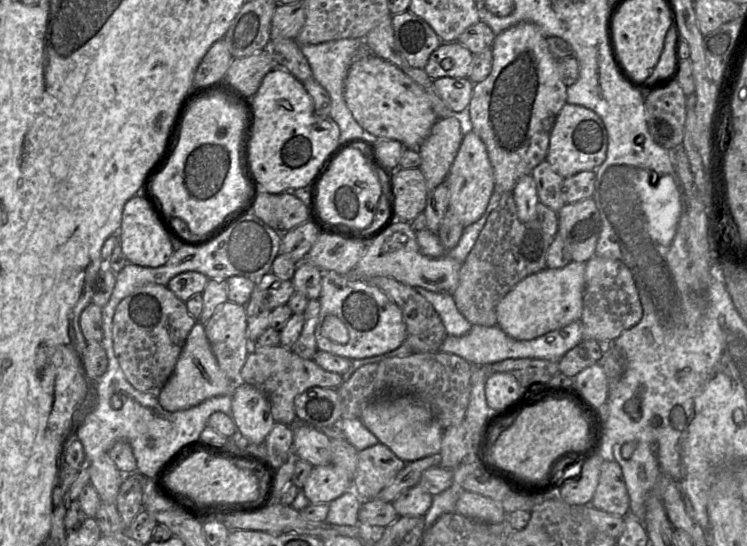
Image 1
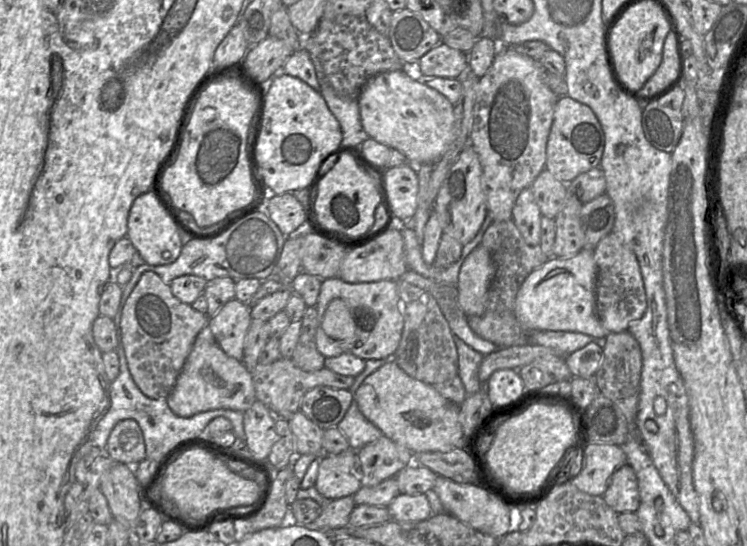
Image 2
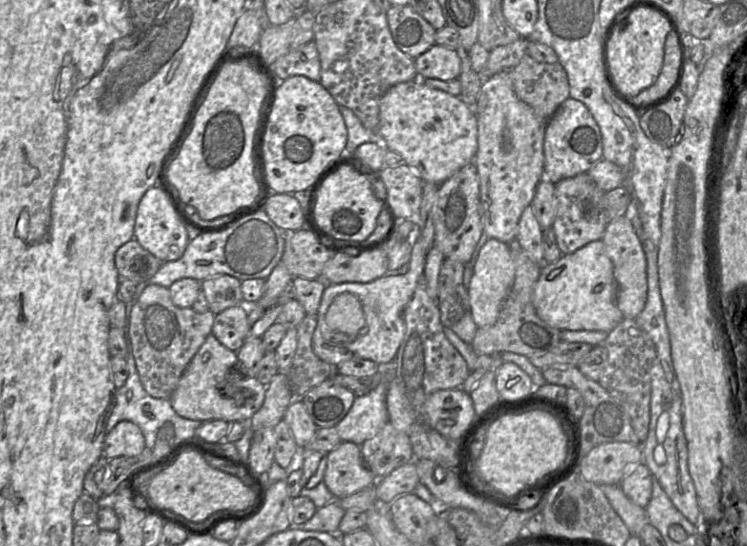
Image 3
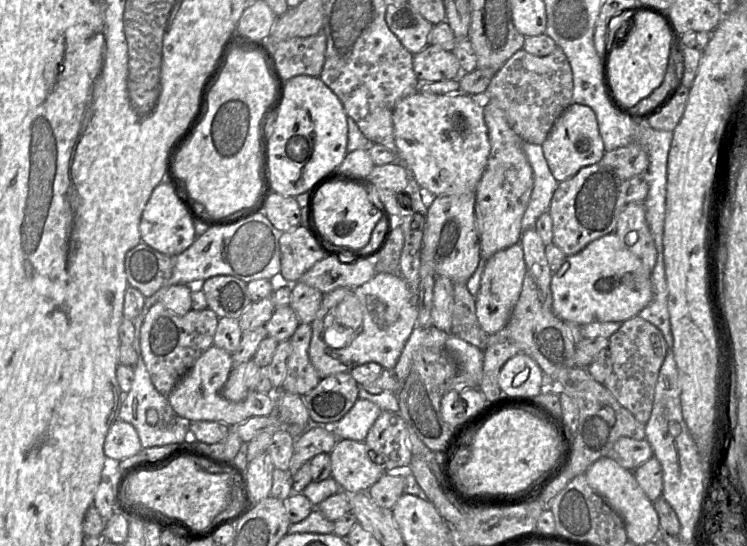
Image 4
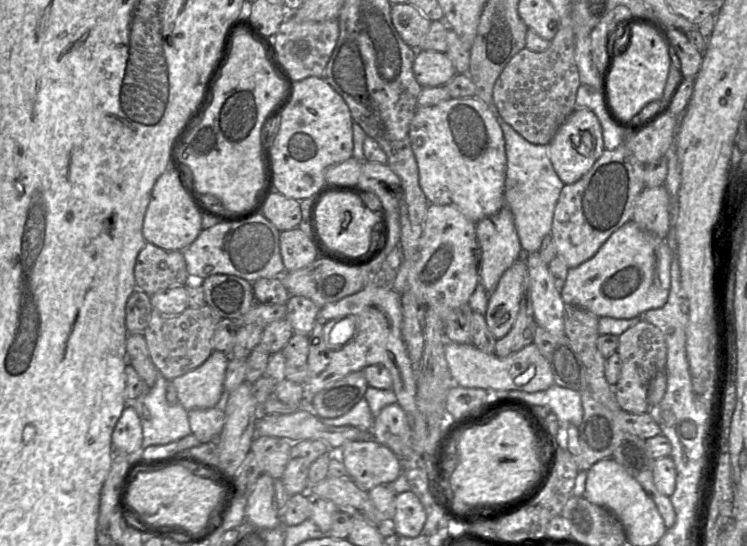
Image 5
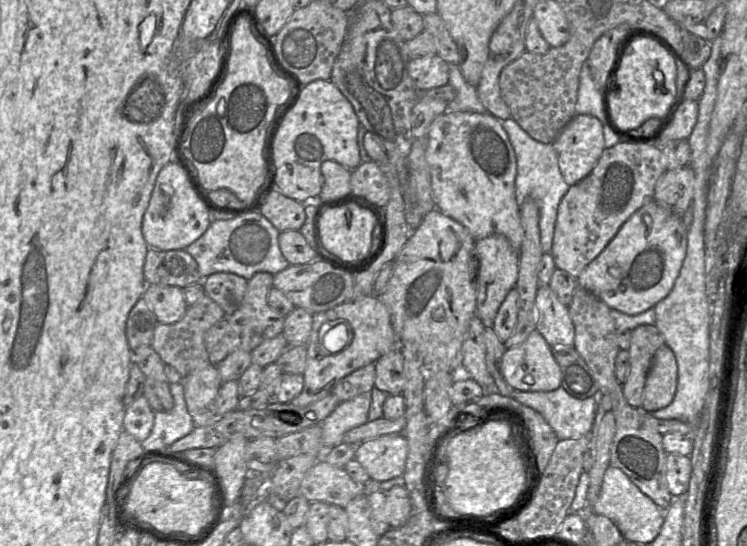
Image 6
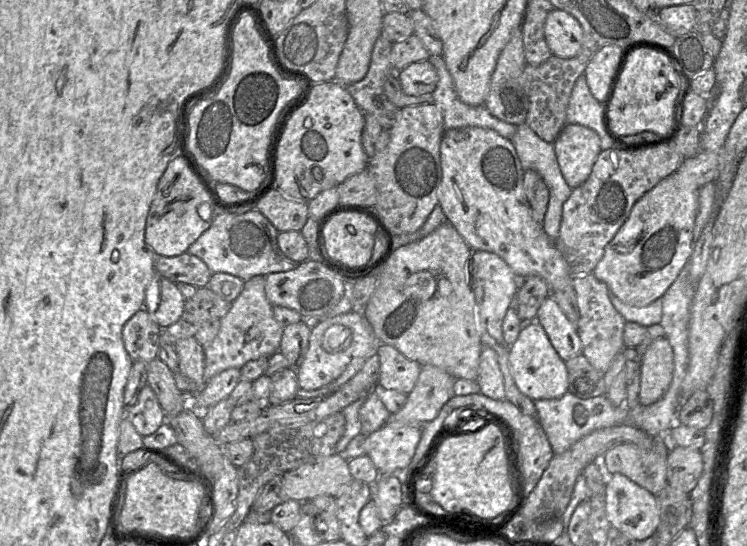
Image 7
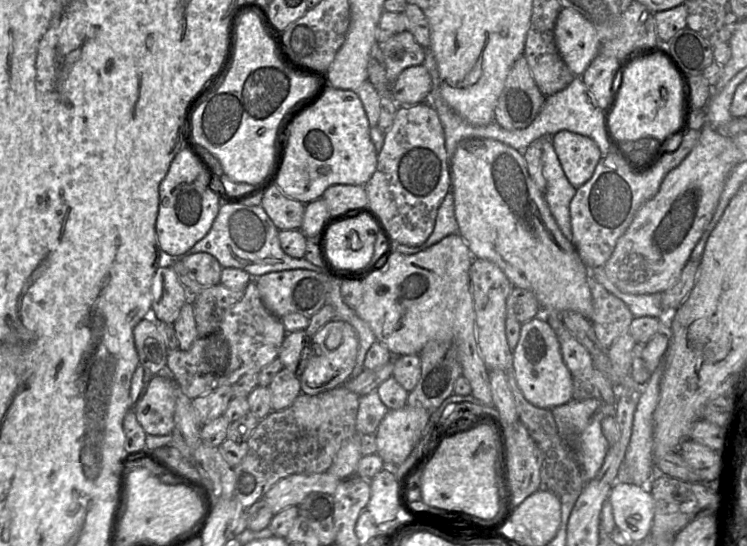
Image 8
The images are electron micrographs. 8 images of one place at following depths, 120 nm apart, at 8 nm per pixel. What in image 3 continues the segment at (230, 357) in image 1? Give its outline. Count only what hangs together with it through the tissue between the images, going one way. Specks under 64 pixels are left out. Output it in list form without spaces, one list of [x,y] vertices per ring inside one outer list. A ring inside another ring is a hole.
[[[233,306],[215,315],[212,334],[228,349],[239,351],[248,337],[248,306]]]

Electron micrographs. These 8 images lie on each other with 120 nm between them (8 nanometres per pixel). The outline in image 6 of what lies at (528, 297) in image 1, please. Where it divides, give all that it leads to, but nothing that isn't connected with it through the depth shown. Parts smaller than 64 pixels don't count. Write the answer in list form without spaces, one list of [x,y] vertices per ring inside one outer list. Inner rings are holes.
[[[654,199],[647,200],[624,222],[604,250],[583,269],[576,278],[577,285],[592,292],[611,309],[625,314],[636,315],[653,308],[672,290],[687,253],[687,230],[681,216]]]

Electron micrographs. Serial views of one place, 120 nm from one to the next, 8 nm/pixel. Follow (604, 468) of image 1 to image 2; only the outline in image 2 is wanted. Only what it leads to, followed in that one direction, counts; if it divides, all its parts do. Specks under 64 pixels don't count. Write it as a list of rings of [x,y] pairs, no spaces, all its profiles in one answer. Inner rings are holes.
[[[628,463],[617,468],[613,473],[602,498],[616,513],[637,511],[640,504],[638,481],[633,468]]]

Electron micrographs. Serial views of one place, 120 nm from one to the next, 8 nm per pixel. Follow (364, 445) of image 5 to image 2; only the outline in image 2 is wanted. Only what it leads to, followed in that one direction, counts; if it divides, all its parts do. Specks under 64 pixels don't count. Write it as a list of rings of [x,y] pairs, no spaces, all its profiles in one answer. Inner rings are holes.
[[[348,449],[340,454],[322,454],[314,487],[328,500],[354,495],[361,487],[360,463],[357,450]]]

